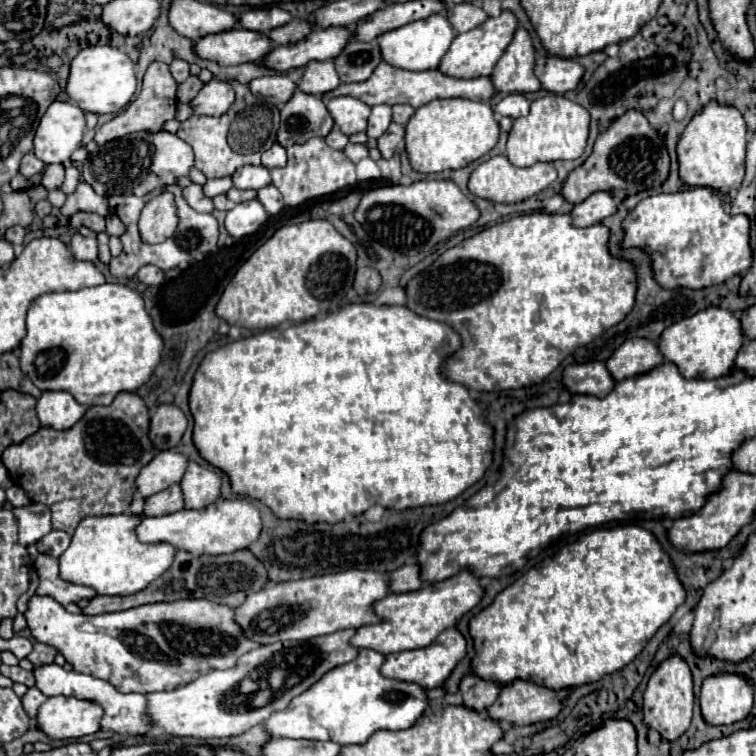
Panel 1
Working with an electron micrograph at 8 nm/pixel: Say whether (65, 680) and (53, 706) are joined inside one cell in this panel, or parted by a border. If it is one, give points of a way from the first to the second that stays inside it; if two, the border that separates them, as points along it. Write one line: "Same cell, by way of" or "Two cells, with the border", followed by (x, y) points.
Two cells, with the border (48, 697), (65, 695), (66, 697), (72, 696), (78, 699), (89, 699), (99, 703), (104, 708), (101, 728)

